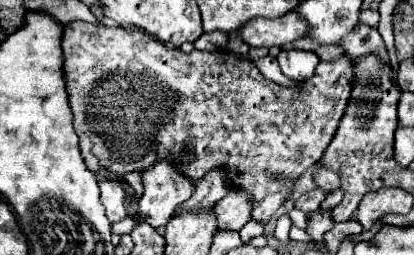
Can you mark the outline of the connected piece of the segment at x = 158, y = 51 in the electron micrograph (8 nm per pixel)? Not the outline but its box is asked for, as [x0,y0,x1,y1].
[63,21,353,225]

